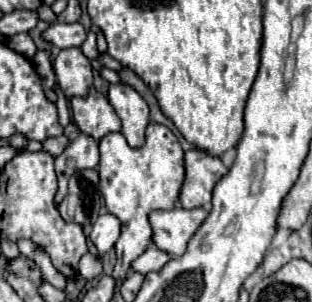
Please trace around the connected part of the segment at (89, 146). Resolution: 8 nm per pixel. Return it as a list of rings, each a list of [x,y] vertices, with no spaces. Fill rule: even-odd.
[[[79,135],[71,145],[65,147],[61,155],[55,157],[55,173],[59,179],[59,191],[55,195],[55,203],[59,205],[67,191],[67,181],[75,173],[75,169],[95,169],[99,165],[99,147],[93,137]]]

